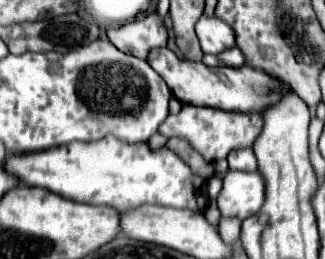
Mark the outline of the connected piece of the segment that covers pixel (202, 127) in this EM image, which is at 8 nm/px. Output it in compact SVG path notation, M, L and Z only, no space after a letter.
M185 103L177 115L169 115L163 121L163 125L159 127L159 133L163 133L165 137L183 137L207 161L219 161L219 159L225 159L231 149L253 145L261 129L263 129L263 117L259 113L243 115L243 113L229 113L213 107L195 107Z

